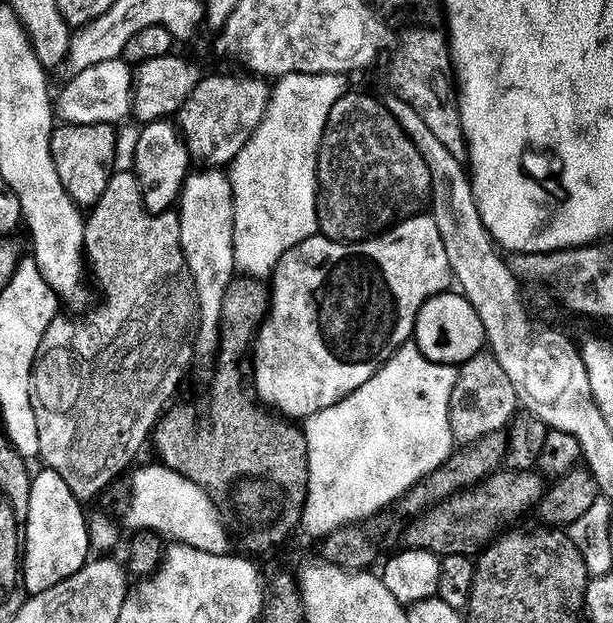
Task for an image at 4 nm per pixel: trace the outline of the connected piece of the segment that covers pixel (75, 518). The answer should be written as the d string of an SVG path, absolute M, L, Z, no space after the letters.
M44 467L32 474L30 506L23 528L23 589L26 594L51 591L59 583L80 573L90 560L91 527L86 521L82 502L71 495L67 483Z

